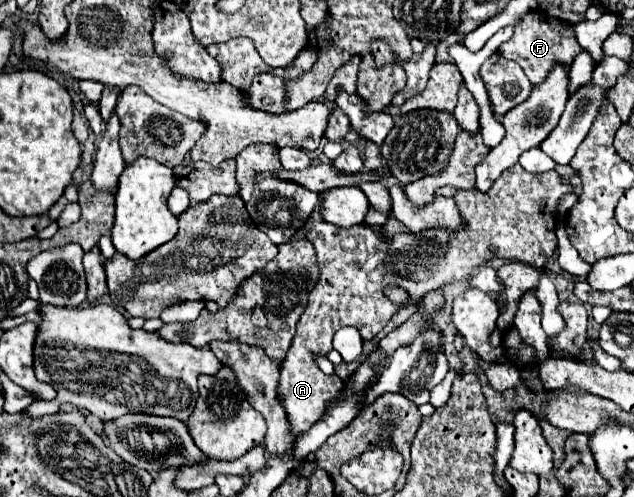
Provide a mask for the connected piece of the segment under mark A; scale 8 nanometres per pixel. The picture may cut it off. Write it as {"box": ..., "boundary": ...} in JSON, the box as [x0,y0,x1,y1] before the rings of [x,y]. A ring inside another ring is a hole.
{"box":[278,164,572,434],"boundary":[[[516,164],[512,170],[504,170],[488,194],[458,190],[454,200],[466,226],[456,234],[426,230],[422,234],[396,234],[394,240],[386,238],[380,242],[380,232],[362,224],[352,228],[338,228],[328,222],[312,224],[306,238],[318,252],[322,274],[296,324],[296,334],[282,362],[278,384],[278,400],[288,414],[290,432],[302,434],[310,430],[324,414],[326,404],[332,402],[344,386],[338,376],[326,376],[312,360],[312,354],[326,356],[332,350],[334,332],[344,326],[356,326],[364,341],[374,340],[380,328],[398,312],[392,310],[392,302],[384,298],[384,286],[404,286],[404,290],[412,294],[414,306],[428,290],[454,280],[466,280],[474,270],[494,258],[516,258],[540,270],[546,258],[556,250],[556,204],[560,196],[568,192],[572,192],[572,186],[564,186],[554,170],[528,174]]]}

